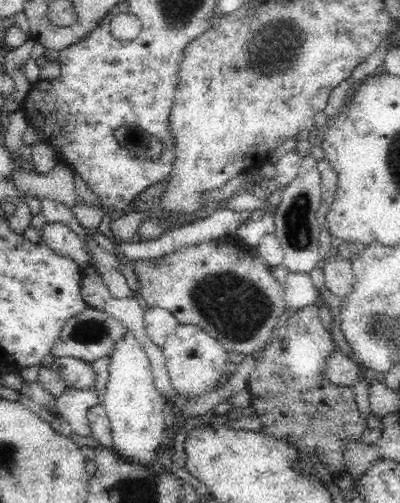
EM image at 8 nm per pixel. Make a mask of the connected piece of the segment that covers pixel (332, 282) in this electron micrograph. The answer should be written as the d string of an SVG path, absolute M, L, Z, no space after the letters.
M339 256L332 257L325 263L322 271L326 290L337 299L345 299L353 291L355 283L352 265Z

